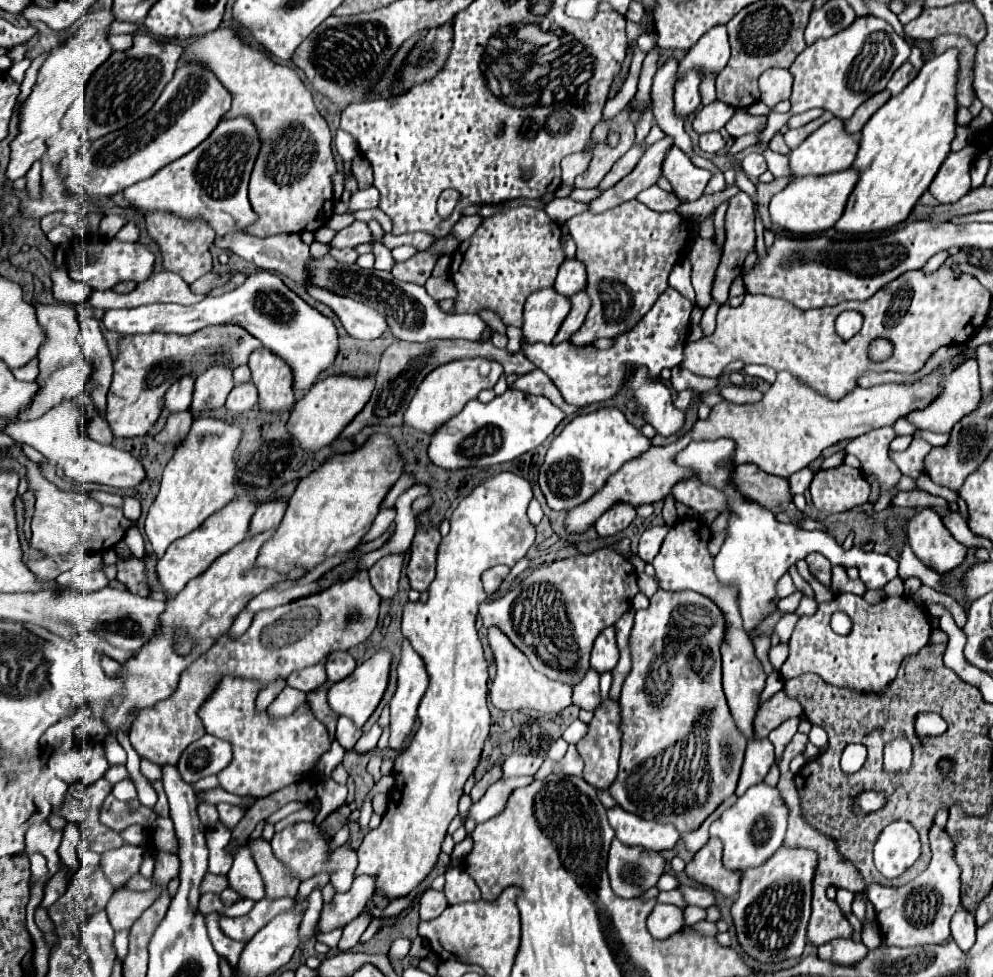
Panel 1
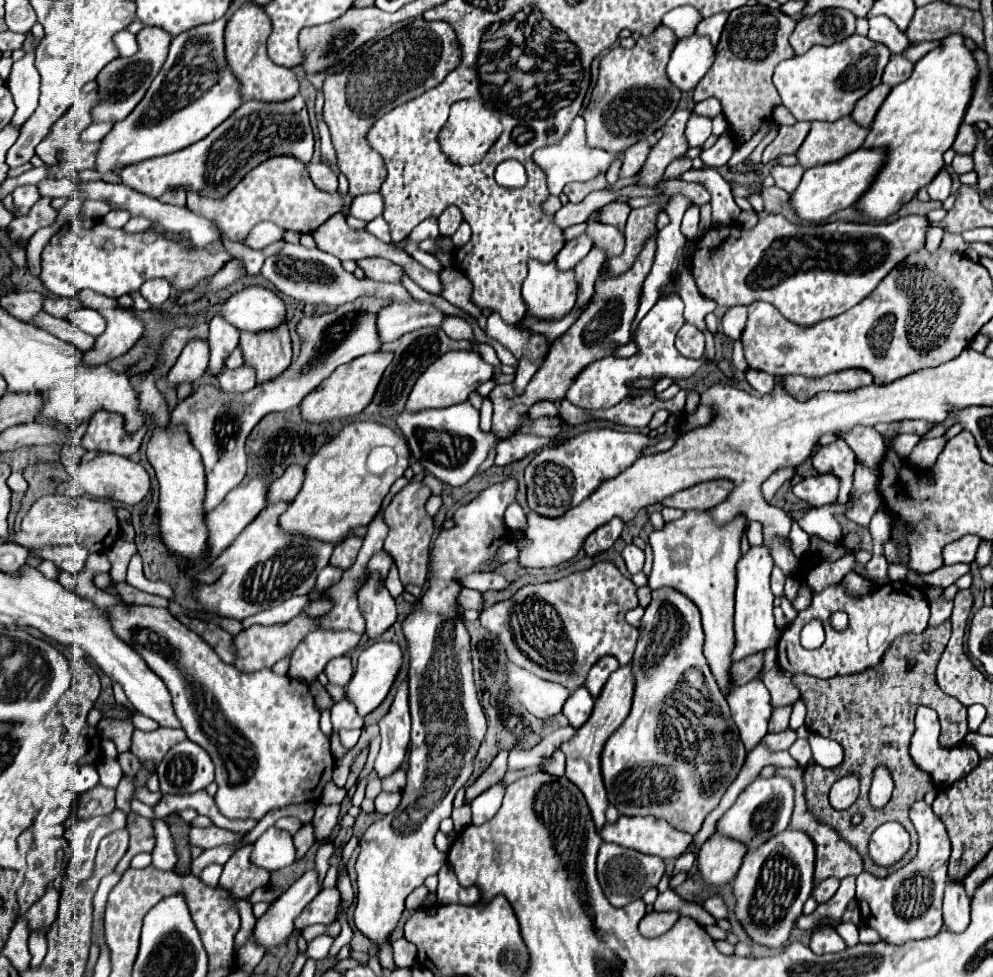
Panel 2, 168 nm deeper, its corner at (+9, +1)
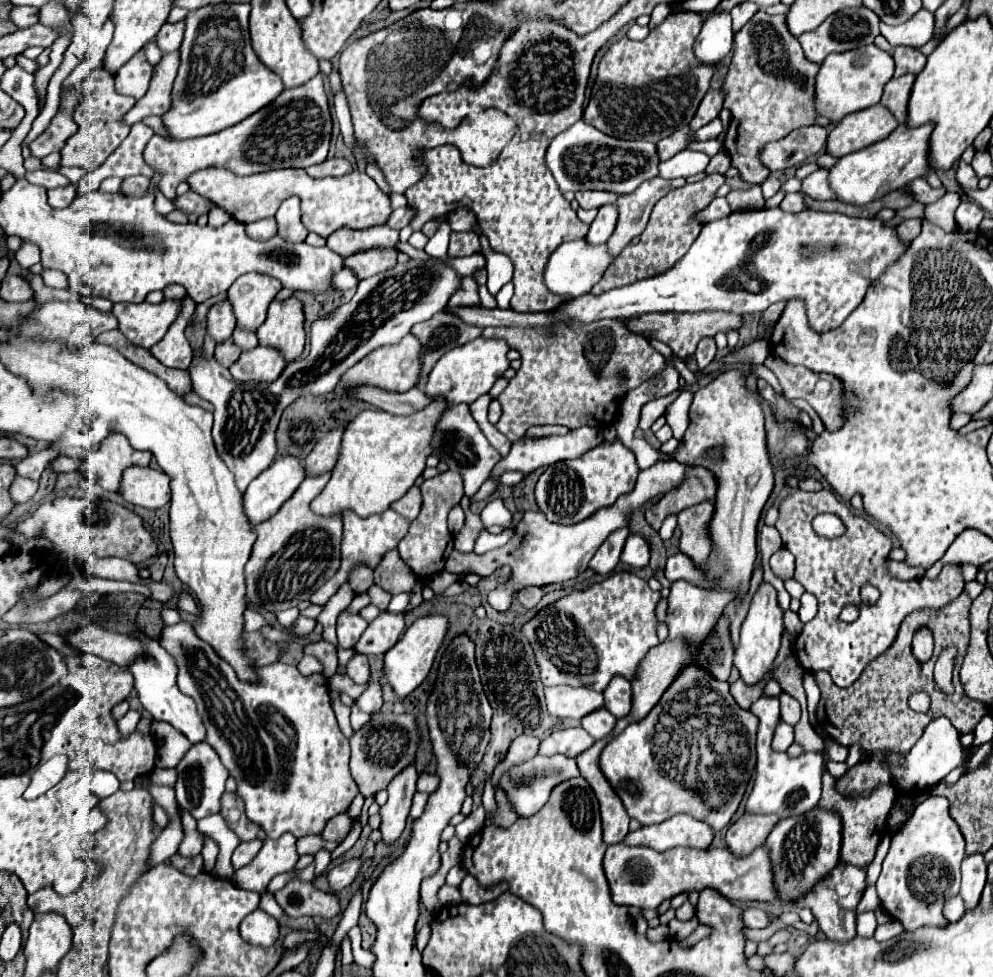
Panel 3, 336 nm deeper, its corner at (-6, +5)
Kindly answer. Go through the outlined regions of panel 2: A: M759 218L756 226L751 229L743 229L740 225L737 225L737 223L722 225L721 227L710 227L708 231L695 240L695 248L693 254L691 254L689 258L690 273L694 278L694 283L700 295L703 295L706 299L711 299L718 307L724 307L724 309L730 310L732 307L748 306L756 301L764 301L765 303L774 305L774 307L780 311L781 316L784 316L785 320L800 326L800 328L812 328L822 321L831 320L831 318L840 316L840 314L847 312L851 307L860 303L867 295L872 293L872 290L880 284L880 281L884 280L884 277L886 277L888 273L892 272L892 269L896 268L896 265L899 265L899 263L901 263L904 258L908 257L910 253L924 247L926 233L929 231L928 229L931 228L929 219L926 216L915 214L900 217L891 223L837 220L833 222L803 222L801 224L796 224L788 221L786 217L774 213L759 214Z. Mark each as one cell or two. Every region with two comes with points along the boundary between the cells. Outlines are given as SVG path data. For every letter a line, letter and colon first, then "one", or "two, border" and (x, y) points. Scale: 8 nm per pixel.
A: one

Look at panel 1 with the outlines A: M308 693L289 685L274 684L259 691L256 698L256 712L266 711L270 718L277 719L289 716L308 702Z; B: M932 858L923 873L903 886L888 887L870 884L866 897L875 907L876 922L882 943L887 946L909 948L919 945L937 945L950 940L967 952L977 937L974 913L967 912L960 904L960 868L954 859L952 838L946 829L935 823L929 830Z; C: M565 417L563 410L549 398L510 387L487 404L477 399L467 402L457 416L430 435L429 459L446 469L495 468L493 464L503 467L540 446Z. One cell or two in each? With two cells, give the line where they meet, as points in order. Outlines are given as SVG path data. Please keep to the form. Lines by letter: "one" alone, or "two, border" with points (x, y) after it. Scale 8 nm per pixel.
A: two, border (283, 686), (266, 708), (266, 711)
B: two, border (960, 906), (950, 919), (949, 937), (951, 939)
C: one

